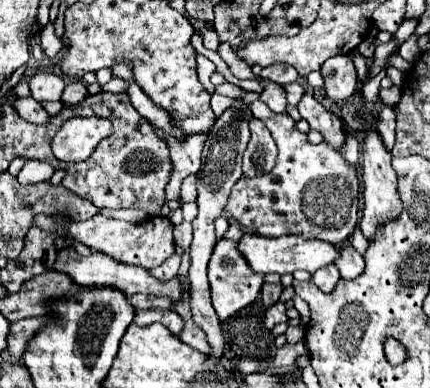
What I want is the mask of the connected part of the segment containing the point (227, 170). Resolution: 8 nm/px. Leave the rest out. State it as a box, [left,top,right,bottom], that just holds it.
[189,99,253,357]

